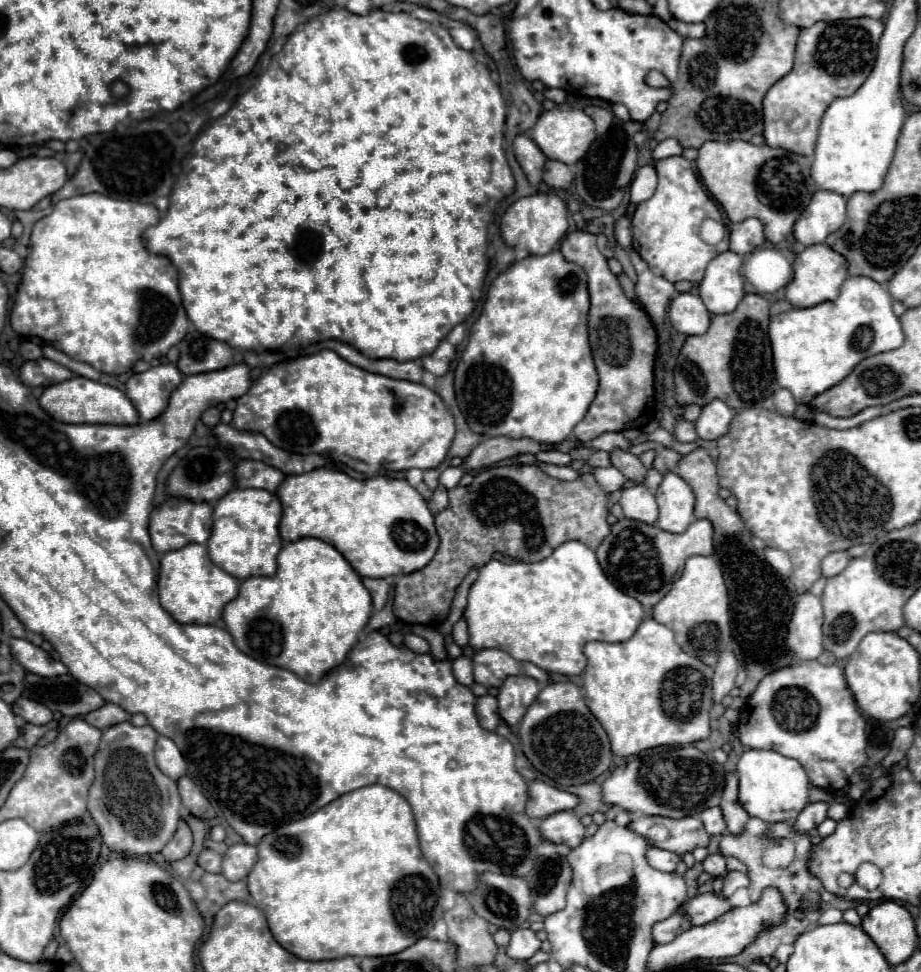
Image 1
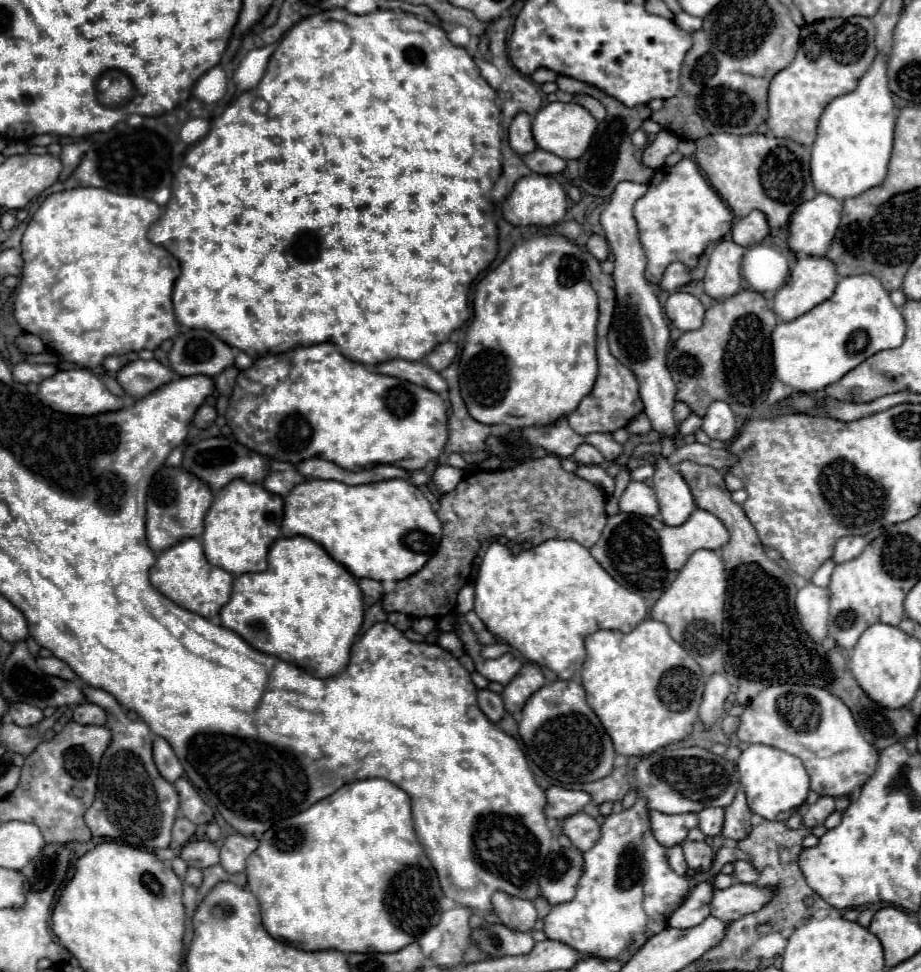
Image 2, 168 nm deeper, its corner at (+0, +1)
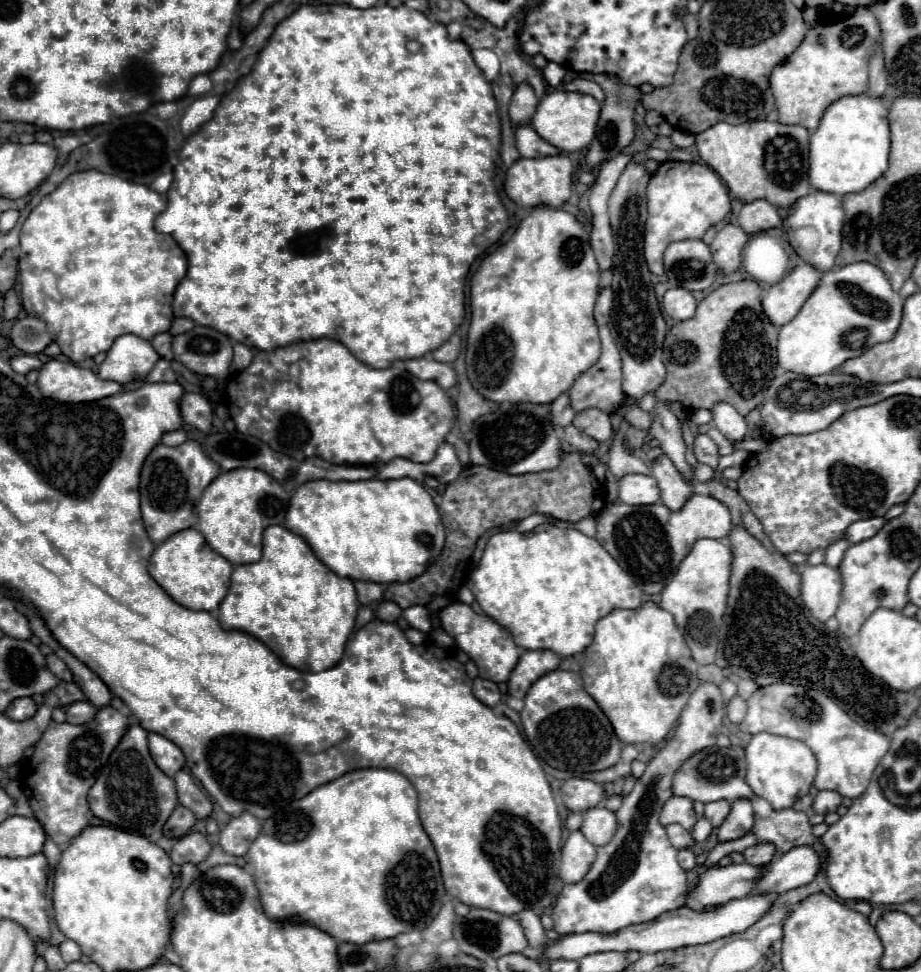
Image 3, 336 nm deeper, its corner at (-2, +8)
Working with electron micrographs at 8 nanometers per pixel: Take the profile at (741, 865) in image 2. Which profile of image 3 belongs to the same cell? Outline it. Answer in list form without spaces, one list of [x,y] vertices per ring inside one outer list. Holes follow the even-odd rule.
[[[757,843],[755,847],[745,849],[743,857],[745,857],[745,863],[753,867],[765,867],[775,857],[775,847],[771,843]]]

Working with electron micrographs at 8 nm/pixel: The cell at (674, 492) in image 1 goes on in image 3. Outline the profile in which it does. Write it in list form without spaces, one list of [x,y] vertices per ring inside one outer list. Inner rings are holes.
[[[667,455],[657,457],[653,461],[651,469],[653,469],[651,475],[655,477],[655,481],[661,489],[661,503],[671,511],[679,511],[679,507],[683,507],[683,503],[687,503],[687,499],[693,495],[693,489],[697,483],[709,481],[715,477],[715,471],[711,467],[697,465],[693,469],[691,479],[685,479]]]

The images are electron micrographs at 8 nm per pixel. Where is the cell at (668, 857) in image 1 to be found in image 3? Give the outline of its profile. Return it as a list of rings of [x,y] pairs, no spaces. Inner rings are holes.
[[[681,849],[679,855],[677,855],[677,859],[679,859],[679,865],[681,865],[685,871],[689,871],[689,869],[695,867],[695,853],[693,853],[691,849]]]

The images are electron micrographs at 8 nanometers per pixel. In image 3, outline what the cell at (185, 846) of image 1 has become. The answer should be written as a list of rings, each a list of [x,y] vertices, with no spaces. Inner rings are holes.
[[[177,805],[175,811],[171,813],[171,817],[167,819],[165,827],[163,827],[163,835],[171,837],[171,839],[179,839],[191,831],[195,821],[197,821],[195,815],[191,811],[187,811],[187,807]]]

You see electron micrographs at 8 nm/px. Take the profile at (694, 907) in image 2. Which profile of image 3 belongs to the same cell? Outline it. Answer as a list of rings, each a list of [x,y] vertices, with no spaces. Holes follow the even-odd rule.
[[[747,863],[727,865],[727,867],[709,867],[699,875],[697,885],[687,895],[687,907],[693,911],[705,911],[729,903],[731,899],[747,897],[755,889],[755,877],[761,867]]]

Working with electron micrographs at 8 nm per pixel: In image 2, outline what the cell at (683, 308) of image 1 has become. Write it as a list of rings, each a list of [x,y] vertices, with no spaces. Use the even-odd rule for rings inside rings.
[[[673,292],[665,302],[665,314],[675,328],[687,332],[687,330],[701,328],[705,308],[695,296],[687,292]]]

